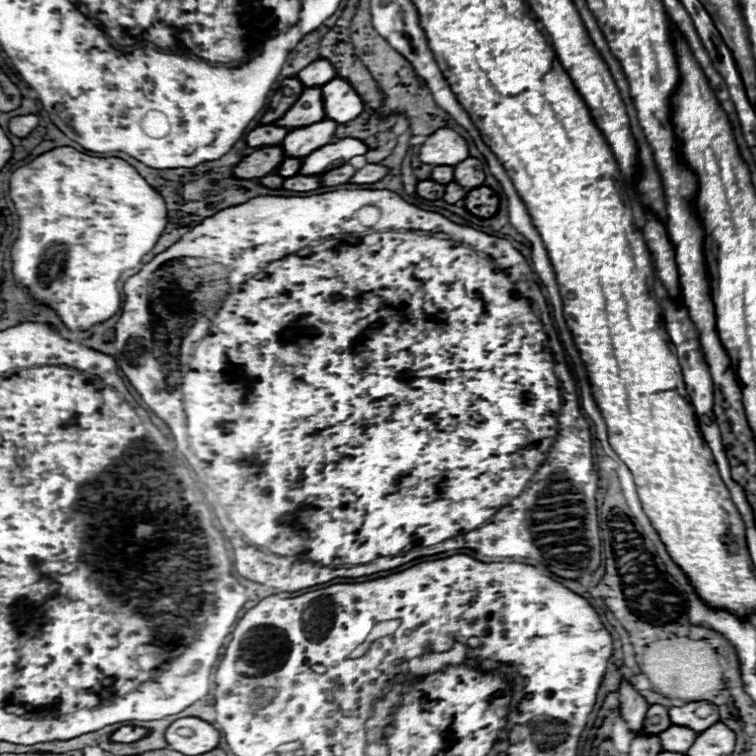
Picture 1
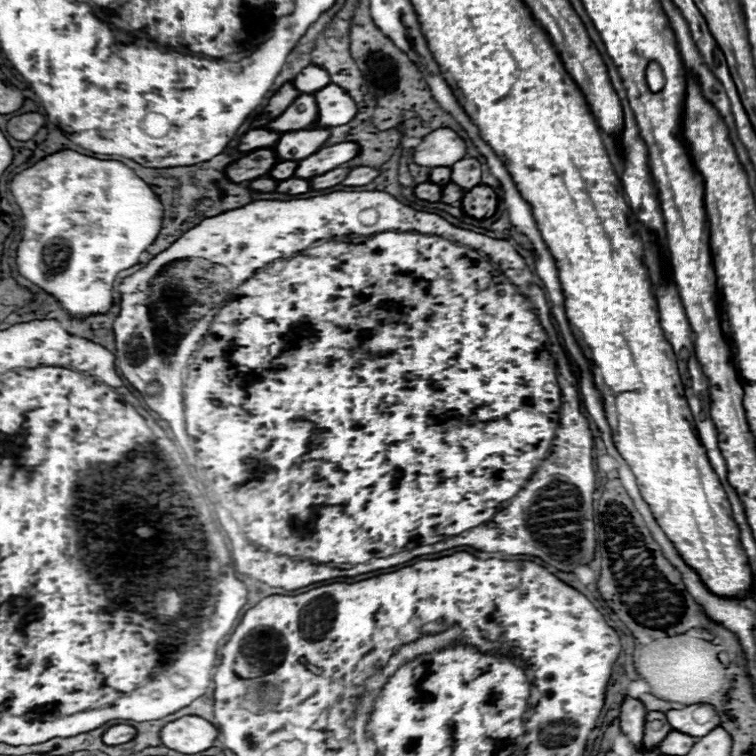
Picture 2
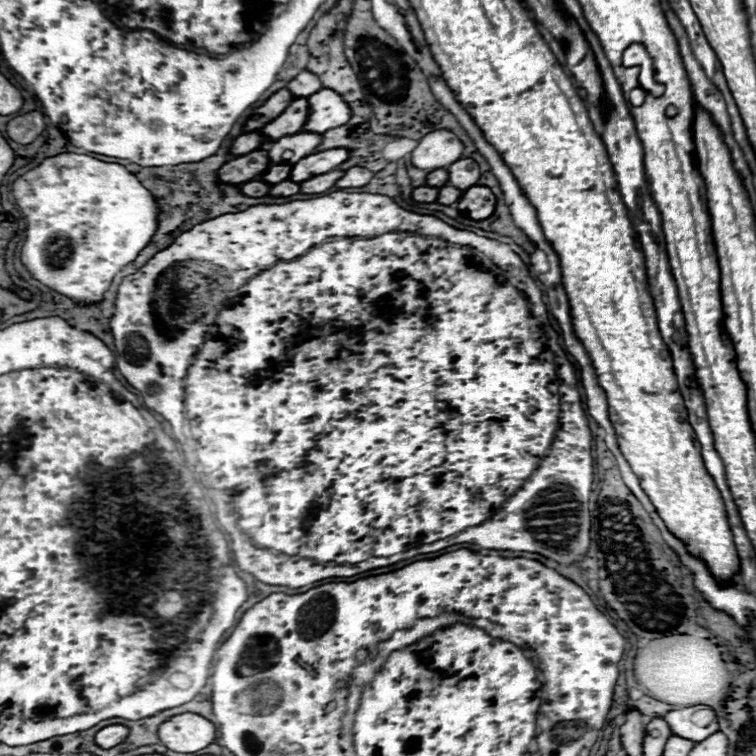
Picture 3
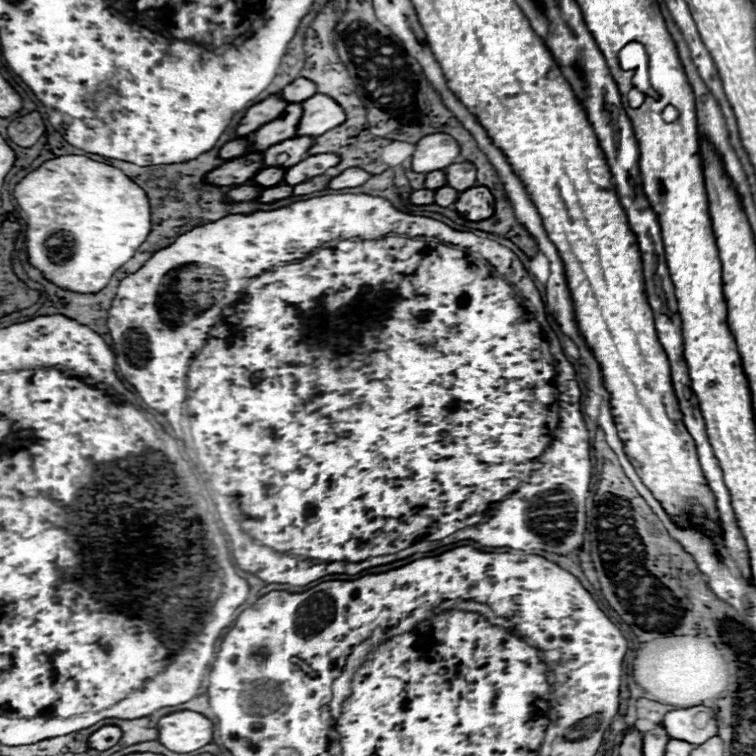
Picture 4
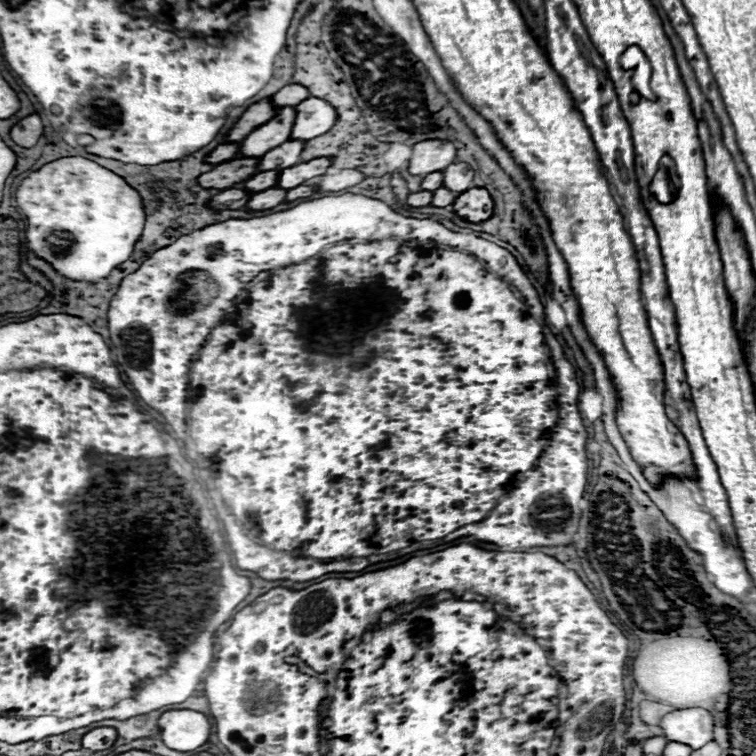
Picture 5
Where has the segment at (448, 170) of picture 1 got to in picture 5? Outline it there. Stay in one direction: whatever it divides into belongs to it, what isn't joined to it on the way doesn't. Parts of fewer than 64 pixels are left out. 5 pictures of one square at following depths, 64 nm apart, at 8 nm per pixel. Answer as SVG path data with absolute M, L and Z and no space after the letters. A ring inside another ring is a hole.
M432 172L432 174L428 174L428 176L422 180L422 188L434 192L434 190L442 188L442 180L444 180L444 178L442 178L442 172Z

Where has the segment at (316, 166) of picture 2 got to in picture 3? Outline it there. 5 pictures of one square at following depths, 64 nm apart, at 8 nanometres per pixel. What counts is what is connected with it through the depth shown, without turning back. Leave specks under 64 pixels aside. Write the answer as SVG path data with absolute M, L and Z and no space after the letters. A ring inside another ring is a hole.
M330 148L330 150L314 154L314 156L306 156L306 160L300 160L298 164L294 164L294 168L290 172L290 180L304 182L306 178L326 174L326 172L338 168L342 162L346 162L348 156L350 156L348 148Z

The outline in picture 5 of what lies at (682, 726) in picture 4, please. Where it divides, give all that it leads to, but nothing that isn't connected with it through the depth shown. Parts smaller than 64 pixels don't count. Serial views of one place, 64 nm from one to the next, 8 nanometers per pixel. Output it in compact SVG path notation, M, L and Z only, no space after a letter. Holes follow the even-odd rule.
M704 708L674 710L662 718L660 726L668 740L686 744L692 750L714 738L714 718Z

